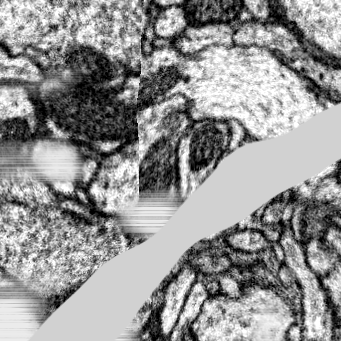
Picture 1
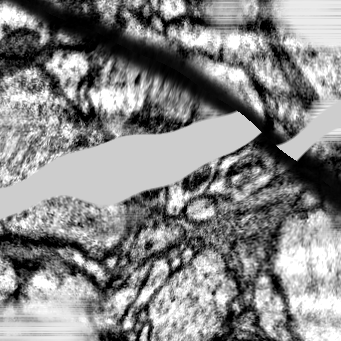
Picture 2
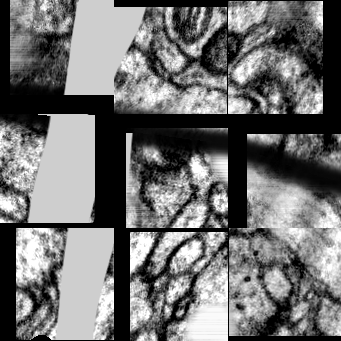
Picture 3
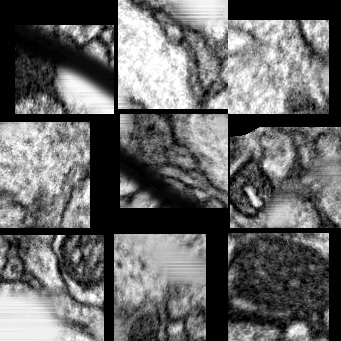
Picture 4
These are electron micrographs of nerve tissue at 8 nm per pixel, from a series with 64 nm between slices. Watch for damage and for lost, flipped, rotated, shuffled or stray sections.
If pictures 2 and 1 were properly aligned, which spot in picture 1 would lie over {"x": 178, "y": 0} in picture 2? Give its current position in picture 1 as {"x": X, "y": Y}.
{"x": 174, "y": 13}

